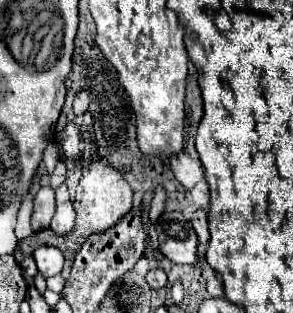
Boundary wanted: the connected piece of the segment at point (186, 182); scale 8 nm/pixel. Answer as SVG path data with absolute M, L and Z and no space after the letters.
M179 152L179 154L169 156L169 166L171 166L177 182L185 190L191 190L203 178L203 166L201 166L201 162L191 160L191 156L187 152Z

